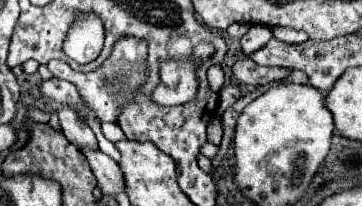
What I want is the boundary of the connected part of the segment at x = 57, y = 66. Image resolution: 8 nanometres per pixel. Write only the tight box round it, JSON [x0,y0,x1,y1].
[48,35,148,123]

